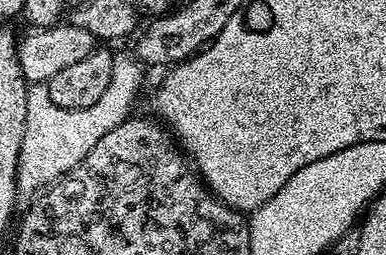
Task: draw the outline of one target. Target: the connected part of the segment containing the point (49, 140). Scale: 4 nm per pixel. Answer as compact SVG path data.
M116 53L114 55L113 75L109 80L108 89L101 94L100 100L93 106L86 107L84 110L65 110L64 107L57 106L49 96L47 84L28 85L26 94L26 116L25 116L25 135L22 138L21 154L18 158L18 174L16 176L16 189L18 193L26 198L32 197L37 193L50 187L55 181L59 180L69 170L77 167L93 150L97 144L115 126L130 117L131 106L141 86L144 69L132 55Z

